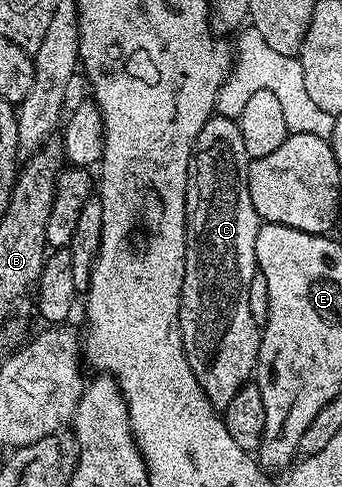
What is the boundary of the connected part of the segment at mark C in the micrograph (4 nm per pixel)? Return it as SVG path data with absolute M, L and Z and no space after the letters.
M218 115L210 117L205 127L201 127L201 135L197 135L187 172L185 279L181 283L179 330L189 367L216 411L229 407L233 395L252 380L259 358L261 326L253 319L253 311L249 311L249 283L253 283L257 272L255 248L261 218L253 207L253 199L249 199L248 164L238 120Z

